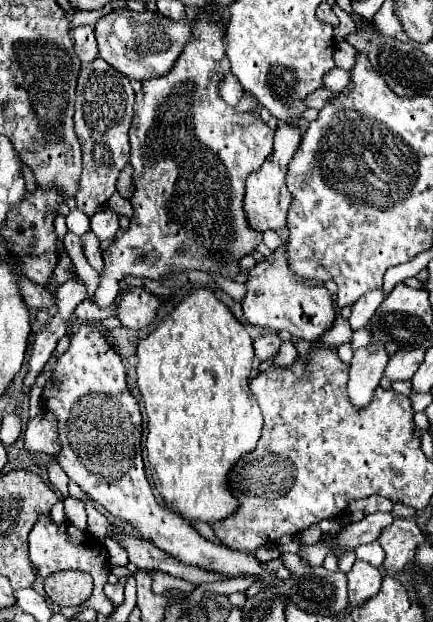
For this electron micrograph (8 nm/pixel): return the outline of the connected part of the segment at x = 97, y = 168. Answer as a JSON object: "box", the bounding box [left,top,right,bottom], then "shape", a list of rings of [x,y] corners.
{"box":[76,59,134,217],"shape":[[[96,59],[90,65],[84,65],[78,77],[76,87],[76,135],[82,145],[82,175],[80,189],[76,193],[78,209],[82,209],[88,217],[96,213],[100,205],[116,193],[116,179],[122,167],[128,163],[128,129],[132,121],[132,105],[134,91],[130,87],[130,79],[120,75],[114,67],[110,67],[104,59]]]}

